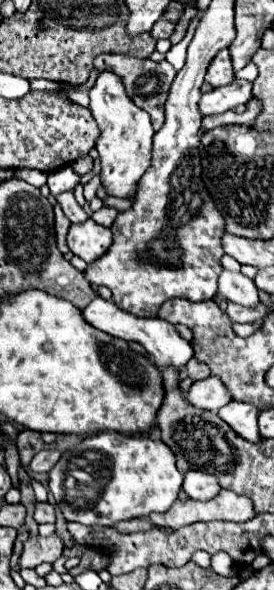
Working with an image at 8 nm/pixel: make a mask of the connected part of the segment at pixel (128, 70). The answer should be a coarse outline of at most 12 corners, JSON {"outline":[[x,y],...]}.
{"outline":[[97,56],[97,70],[123,78],[153,128],[165,122],[175,68],[163,60]]}

